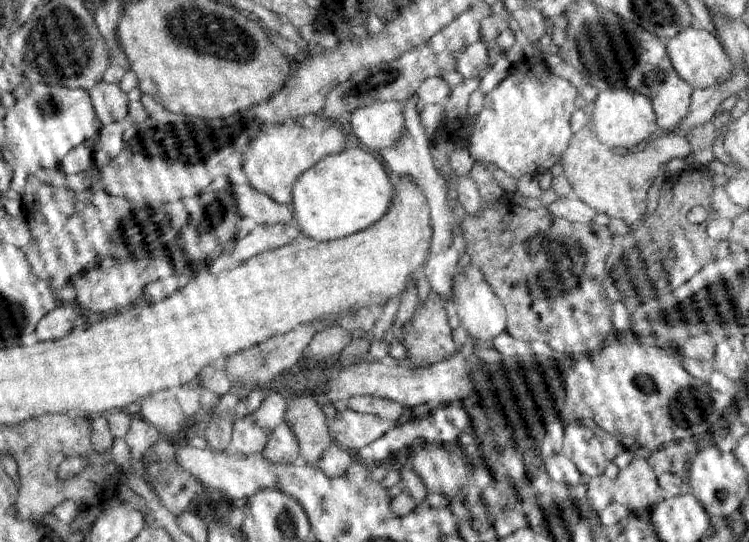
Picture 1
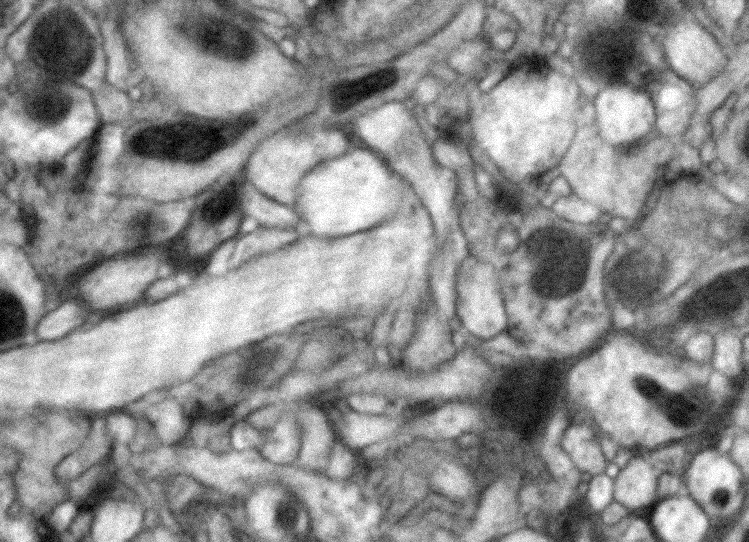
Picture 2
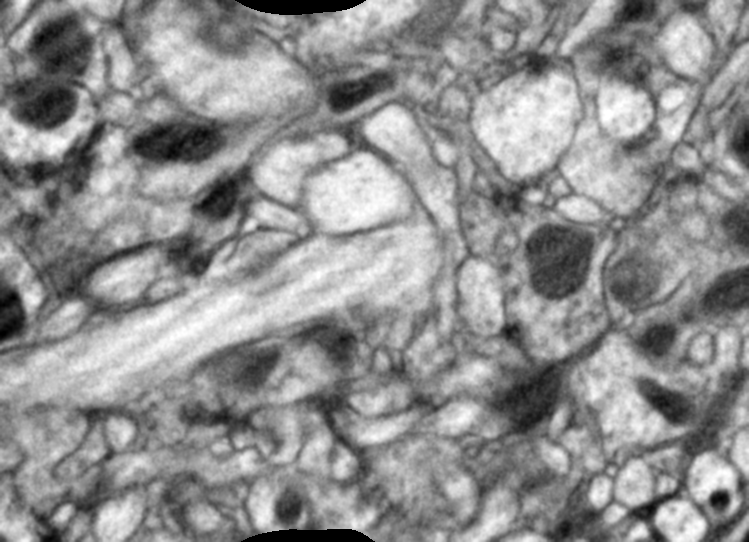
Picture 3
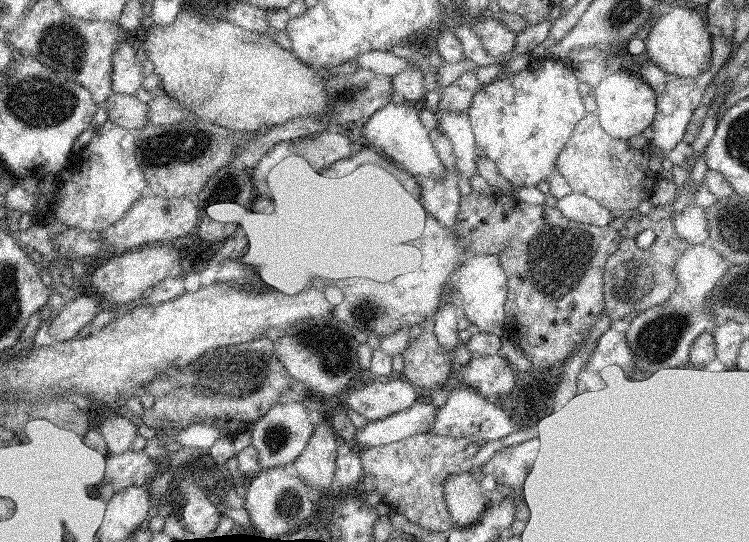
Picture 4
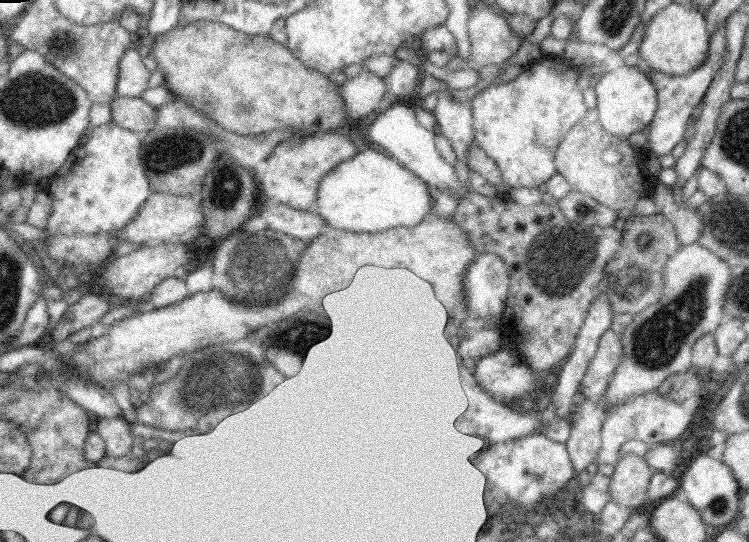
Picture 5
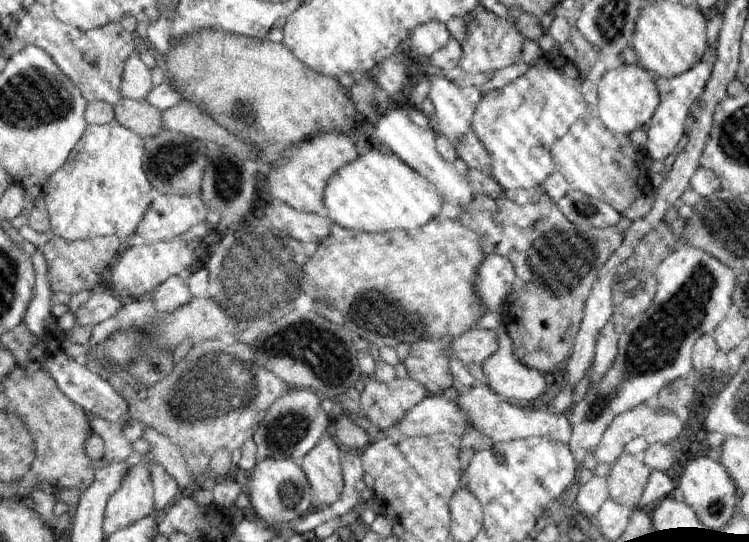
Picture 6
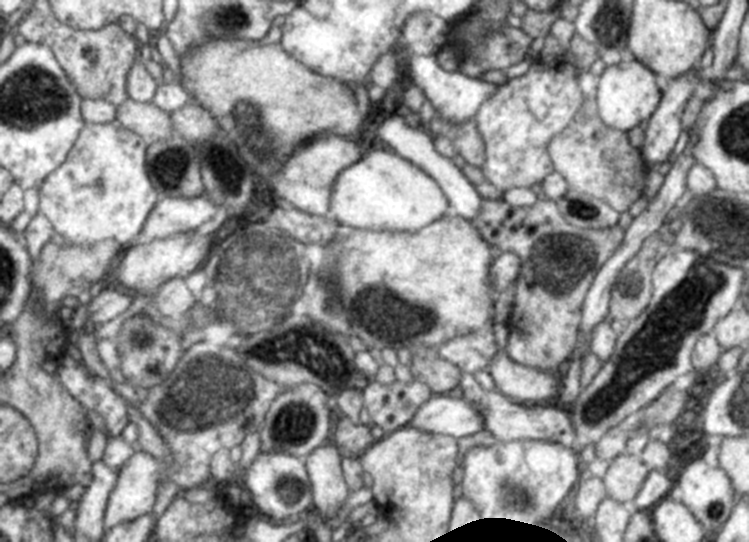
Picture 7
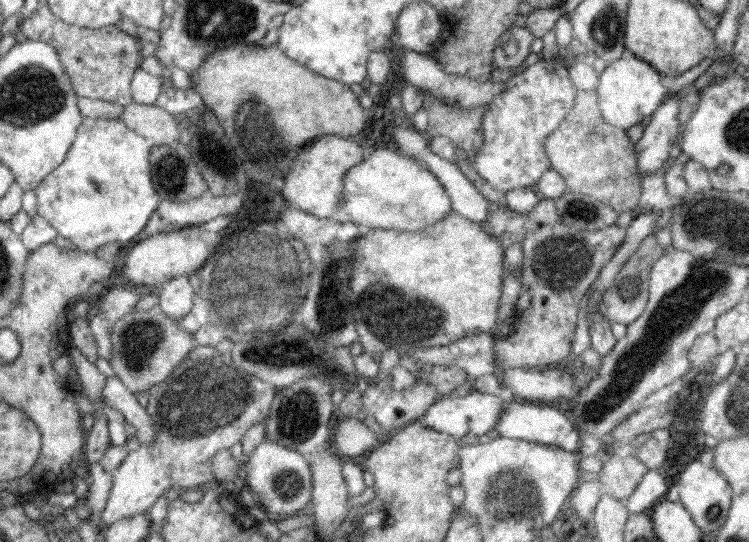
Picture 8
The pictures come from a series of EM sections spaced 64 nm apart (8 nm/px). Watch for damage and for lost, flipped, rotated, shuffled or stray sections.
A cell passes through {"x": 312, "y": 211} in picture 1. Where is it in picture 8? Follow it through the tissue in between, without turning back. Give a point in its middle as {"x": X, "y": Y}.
{"x": 392, "y": 191}

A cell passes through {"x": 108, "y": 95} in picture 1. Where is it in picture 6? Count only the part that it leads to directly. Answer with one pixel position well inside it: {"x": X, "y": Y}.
{"x": 147, "y": 120}

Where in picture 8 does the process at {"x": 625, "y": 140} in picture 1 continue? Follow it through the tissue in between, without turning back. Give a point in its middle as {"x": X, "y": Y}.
{"x": 630, "y": 90}

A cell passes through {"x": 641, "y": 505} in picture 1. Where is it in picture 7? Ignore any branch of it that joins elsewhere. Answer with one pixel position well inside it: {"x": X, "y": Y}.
{"x": 625, "y": 477}

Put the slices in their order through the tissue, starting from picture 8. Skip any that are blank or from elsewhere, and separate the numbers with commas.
8, 7, 6, 5, 4, 3, 2, 1

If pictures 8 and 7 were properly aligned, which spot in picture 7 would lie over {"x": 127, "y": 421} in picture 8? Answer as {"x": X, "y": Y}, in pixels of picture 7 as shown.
{"x": 127, "y": 421}

